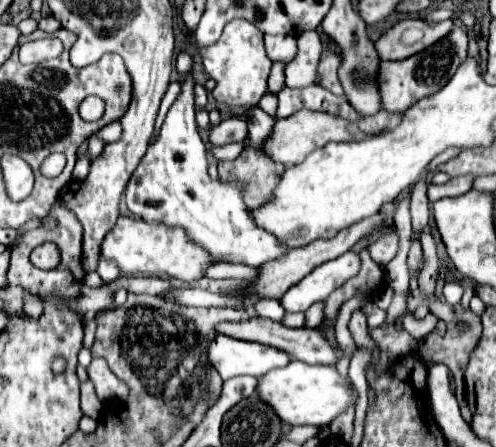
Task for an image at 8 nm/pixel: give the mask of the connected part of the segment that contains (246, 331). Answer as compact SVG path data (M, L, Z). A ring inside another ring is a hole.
M251 318L249 322L241 322L241 324L219 324L217 332L237 338L237 340L277 346L277 348L289 352L295 360L303 360L307 364L337 364L337 360L339 360L335 346L323 336L323 332L319 328L287 328L281 322L273 322L267 318Z

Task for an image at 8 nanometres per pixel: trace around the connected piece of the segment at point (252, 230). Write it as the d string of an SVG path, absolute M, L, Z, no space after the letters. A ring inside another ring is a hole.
M193 80L183 82L183 90L169 108L159 140L147 148L141 164L133 172L125 202L131 214L149 224L183 228L187 238L219 262L261 268L265 262L281 258L287 248L271 232L259 228L243 202L239 182L211 180L207 174L207 152L195 124ZM229 210L229 212L227 212Z

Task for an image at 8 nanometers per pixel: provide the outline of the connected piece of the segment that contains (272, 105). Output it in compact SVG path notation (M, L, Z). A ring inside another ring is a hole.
M265 94L259 102L259 108L263 112L267 112L269 116L275 116L277 118L277 96L275 94Z

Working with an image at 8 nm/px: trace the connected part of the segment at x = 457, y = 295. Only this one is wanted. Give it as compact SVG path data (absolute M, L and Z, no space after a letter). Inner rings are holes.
M447 282L445 284L445 300L449 304L457 304L461 300L461 296L463 296L461 284L457 284L457 282Z

